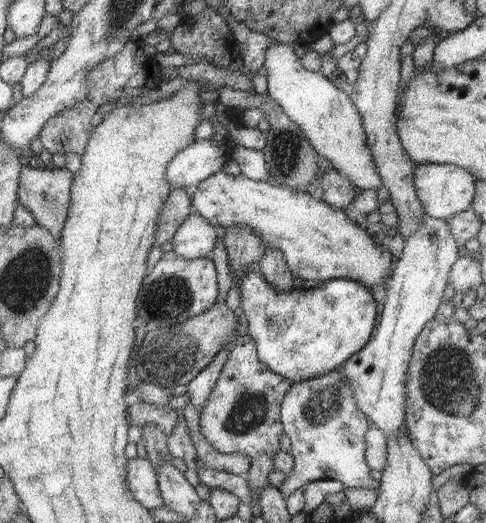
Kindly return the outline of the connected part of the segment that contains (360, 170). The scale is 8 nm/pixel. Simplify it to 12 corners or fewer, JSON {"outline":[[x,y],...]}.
{"outline":[[275,40],[268,96],[353,186],[383,183],[349,91]]}

